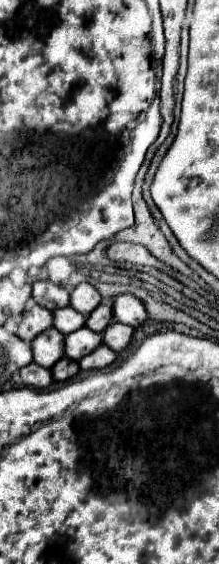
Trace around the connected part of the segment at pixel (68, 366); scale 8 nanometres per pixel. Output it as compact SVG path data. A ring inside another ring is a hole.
M62 357L54 367L52 367L52 375L54 375L54 381L68 381L72 379L76 373L78 373L78 363L68 359L68 357Z

